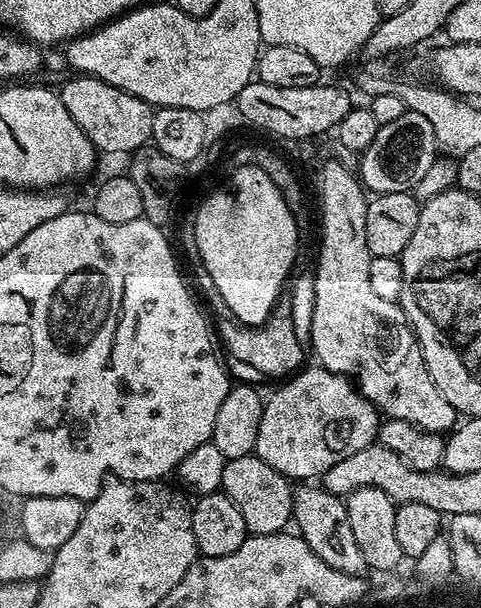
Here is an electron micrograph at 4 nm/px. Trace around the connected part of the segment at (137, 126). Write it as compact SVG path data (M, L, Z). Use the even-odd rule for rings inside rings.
M77 73L72 77L74 79L59 87L63 106L71 113L75 125L87 133L98 152L128 156L152 140L154 108L150 103L127 93L122 87L107 85L107 81L99 81L94 75Z

